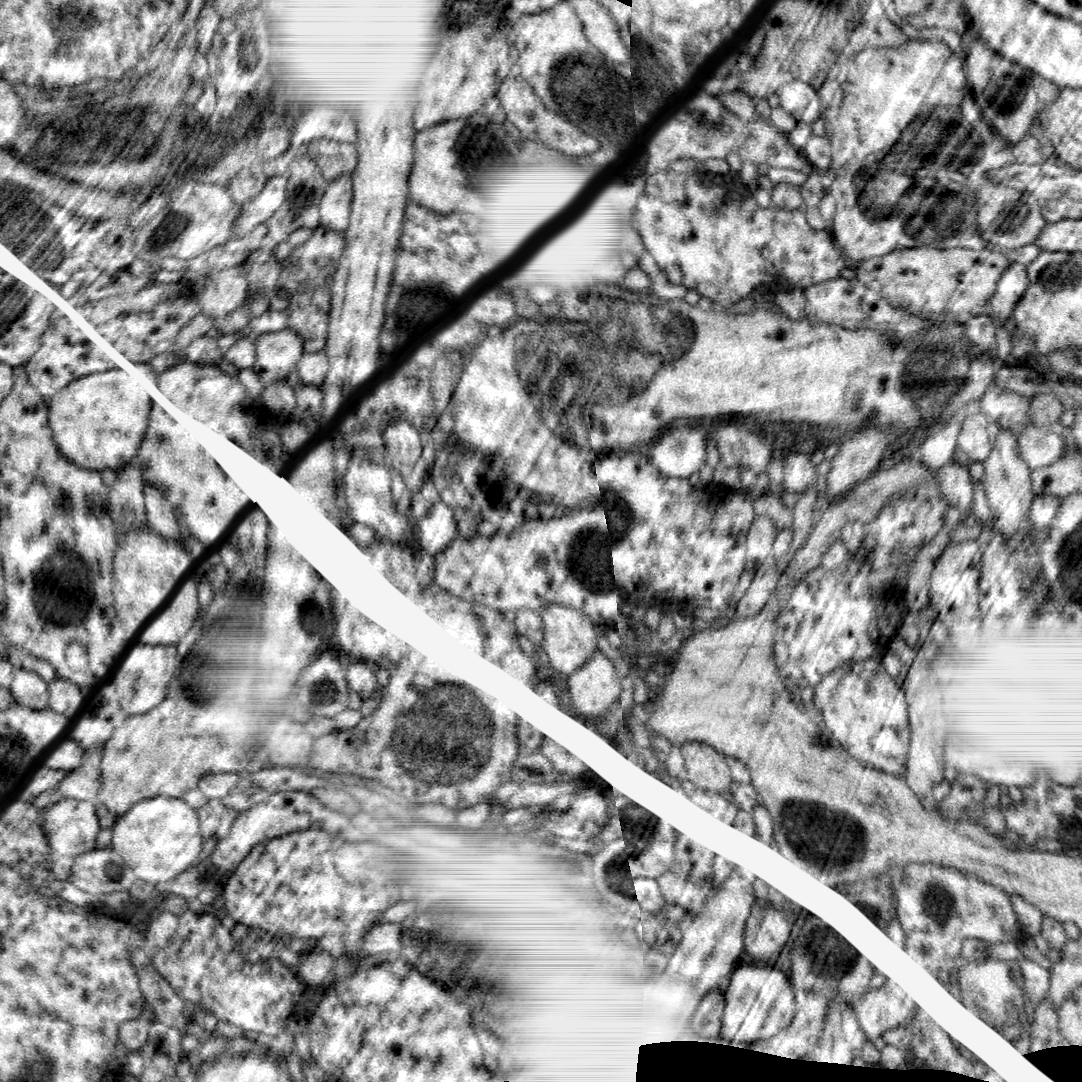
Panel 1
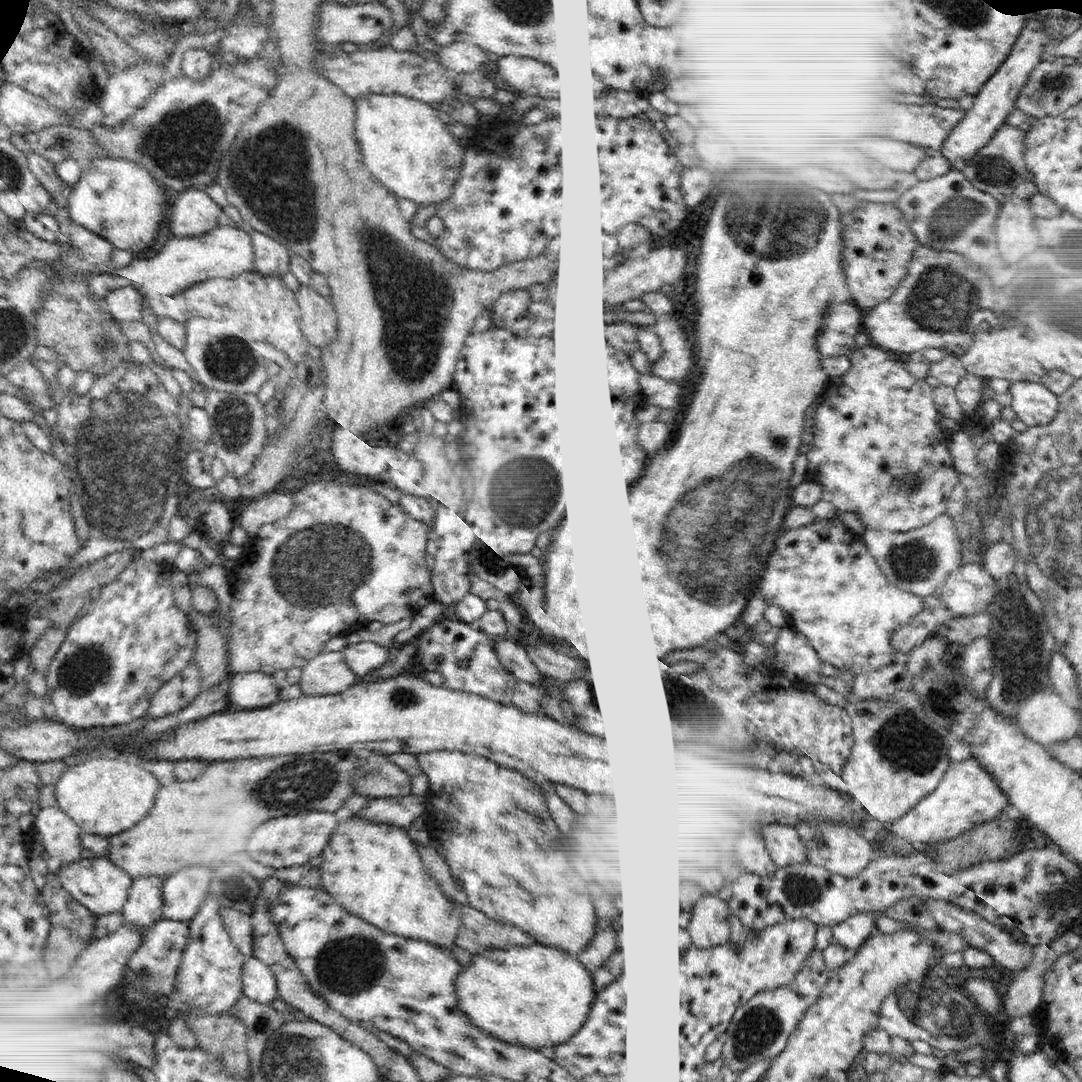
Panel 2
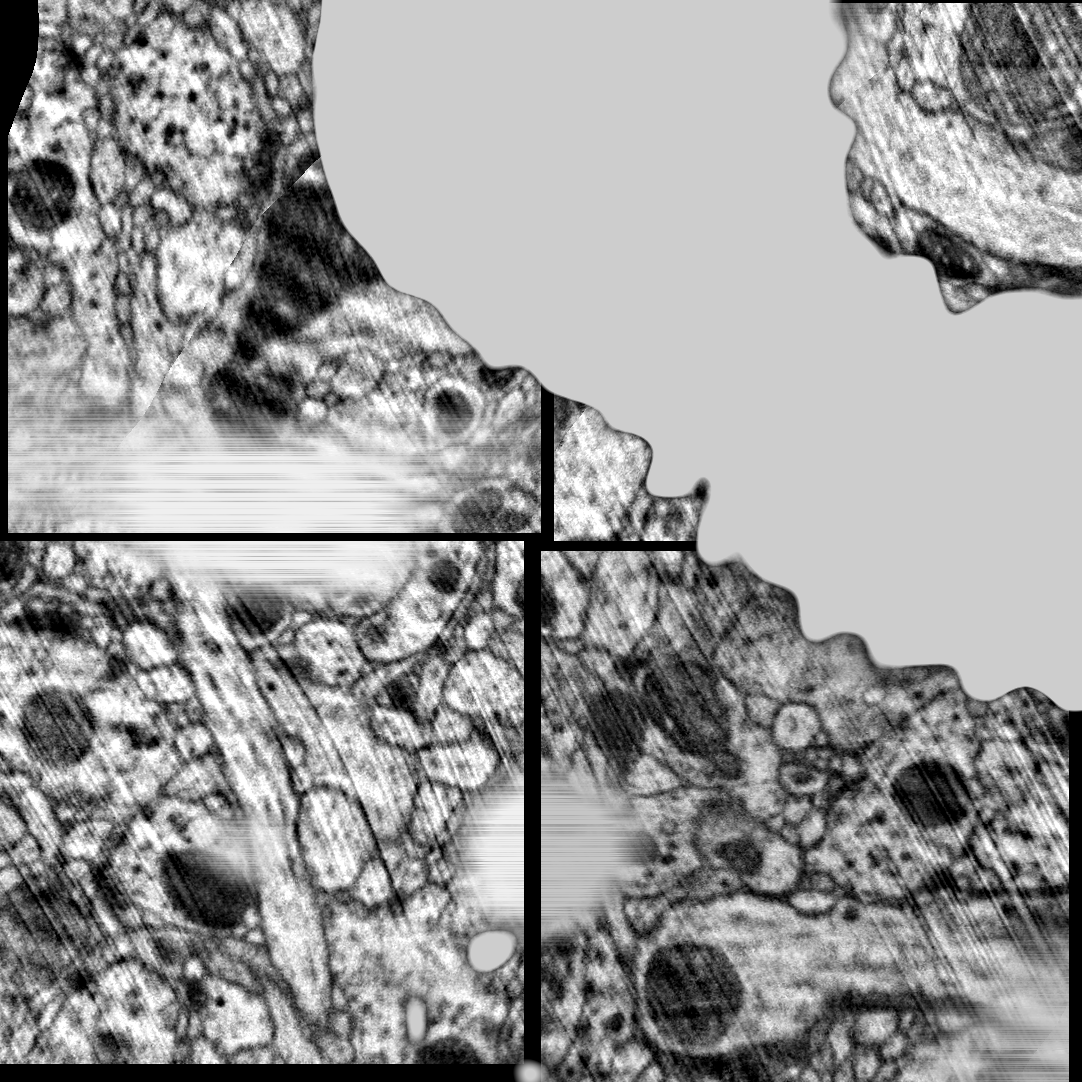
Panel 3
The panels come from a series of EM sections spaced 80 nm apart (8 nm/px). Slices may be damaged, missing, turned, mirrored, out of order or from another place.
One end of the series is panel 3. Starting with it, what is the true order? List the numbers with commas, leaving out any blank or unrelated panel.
3, 2, 1

